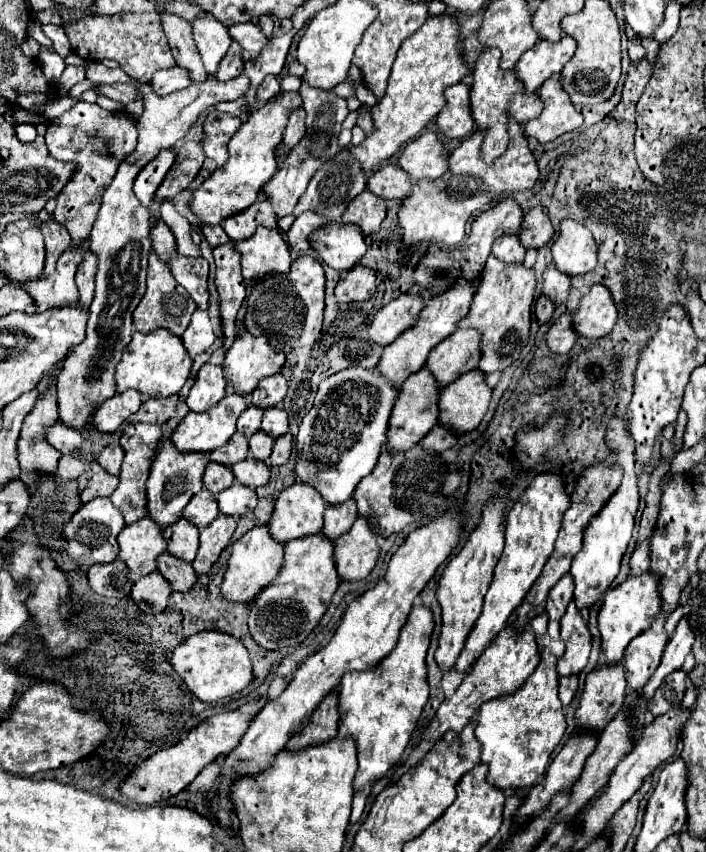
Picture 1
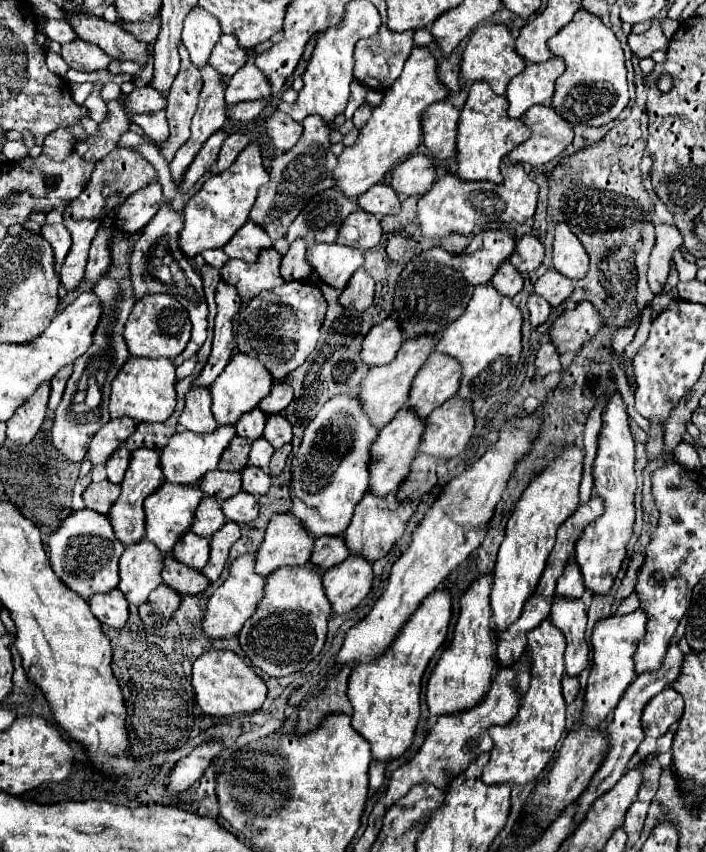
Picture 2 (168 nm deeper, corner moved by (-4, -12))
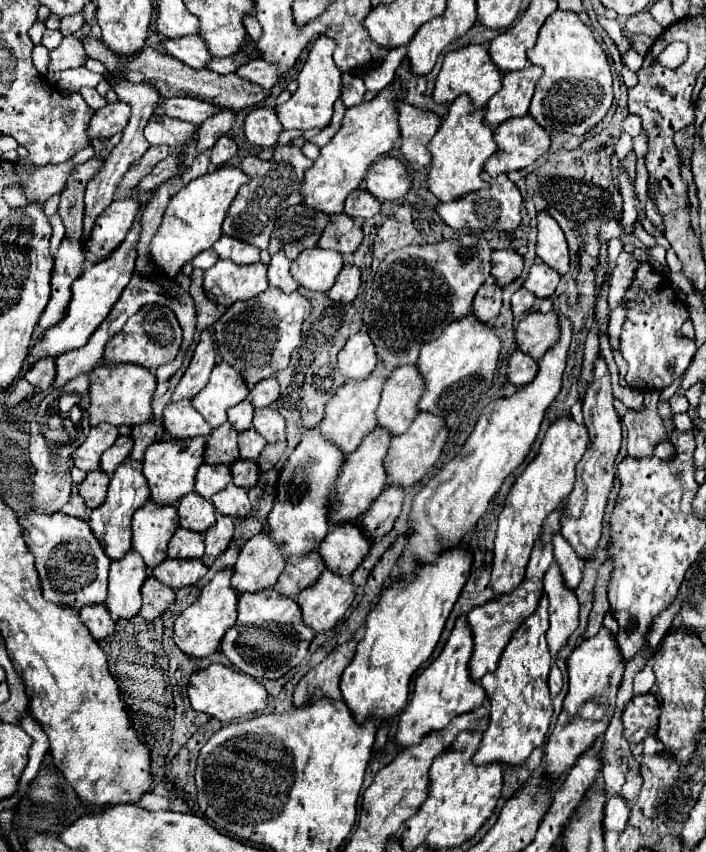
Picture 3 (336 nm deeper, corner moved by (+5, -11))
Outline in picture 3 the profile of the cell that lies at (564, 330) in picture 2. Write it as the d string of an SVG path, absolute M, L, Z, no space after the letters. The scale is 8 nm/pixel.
M531 312L529 316L525 316L519 326L517 326L517 344L525 354L531 354L535 360L539 360L543 356L543 352L547 352L551 346L555 346L559 342L559 316L557 312Z

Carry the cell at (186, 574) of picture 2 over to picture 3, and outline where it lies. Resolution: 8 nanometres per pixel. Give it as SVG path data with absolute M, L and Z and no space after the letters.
M167 558L153 570L153 576L165 586L179 590L199 582L207 574L207 566L201 560L173 560Z

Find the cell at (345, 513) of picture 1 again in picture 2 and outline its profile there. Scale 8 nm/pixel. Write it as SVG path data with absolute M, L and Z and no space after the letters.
M320 537L314 541L314 551L310 563L320 571L328 571L334 565L340 565L348 557L348 549L342 537Z

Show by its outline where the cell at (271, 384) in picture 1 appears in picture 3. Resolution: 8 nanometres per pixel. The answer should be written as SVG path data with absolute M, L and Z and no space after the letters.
M265 378L251 388L249 400L255 408L271 406L279 398L279 382L275 378Z

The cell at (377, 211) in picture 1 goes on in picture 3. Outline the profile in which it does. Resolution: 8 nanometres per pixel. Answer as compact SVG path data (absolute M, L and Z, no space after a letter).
M333 214L321 240L319 248L337 250L341 254L355 252L363 242L363 230L355 224L355 220L347 214Z

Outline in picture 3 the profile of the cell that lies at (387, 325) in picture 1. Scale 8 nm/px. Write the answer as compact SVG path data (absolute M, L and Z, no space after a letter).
M359 330L357 334L353 334L337 356L337 366L349 380L365 380L373 372L377 362L379 358L375 352L375 344L367 330Z

